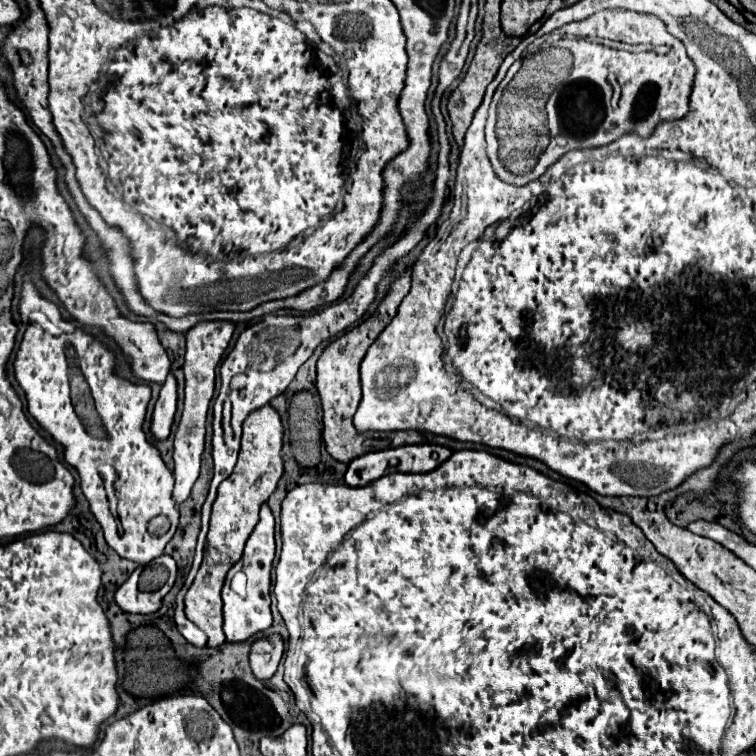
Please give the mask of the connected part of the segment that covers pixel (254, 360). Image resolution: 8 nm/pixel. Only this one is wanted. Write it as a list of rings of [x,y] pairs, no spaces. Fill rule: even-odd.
[[[404,232],[400,236],[398,242],[394,242],[390,248],[386,248],[382,254],[378,254],[374,258],[372,268],[368,270],[368,274],[358,282],[358,286],[354,288],[354,292],[348,298],[342,298],[340,302],[334,302],[330,306],[308,312],[308,314],[290,314],[290,316],[278,316],[278,314],[266,314],[262,316],[258,322],[250,324],[246,328],[246,332],[240,334],[240,338],[236,340],[236,346],[232,348],[232,352],[222,360],[220,364],[220,378],[222,378],[222,388],[220,394],[214,402],[214,438],[212,438],[212,456],[214,456],[214,478],[212,478],[212,486],[210,486],[210,494],[206,498],[204,510],[202,510],[202,528],[208,528],[208,520],[210,520],[210,508],[212,508],[212,498],[216,496],[216,488],[222,480],[226,480],[236,464],[236,456],[240,450],[240,434],[242,434],[242,422],[246,420],[246,416],[250,412],[254,412],[256,408],[262,408],[266,404],[270,404],[270,400],[274,400],[276,396],[284,394],[284,390],[288,388],[288,384],[294,380],[298,368],[312,356],[314,348],[330,338],[336,336],[338,332],[344,332],[348,326],[352,326],[356,320],[362,318],[362,314],[366,312],[366,308],[370,306],[370,302],[374,300],[374,288],[378,284],[378,280],[382,278],[384,270],[398,260],[400,256],[404,256],[406,252],[410,252],[414,248],[412,240],[408,240],[408,232]],[[238,372],[244,372],[250,382],[244,390],[230,390],[230,378]],[[224,400],[232,402],[232,430],[234,430],[234,440],[226,442],[224,438],[224,428],[222,428],[222,404]]]

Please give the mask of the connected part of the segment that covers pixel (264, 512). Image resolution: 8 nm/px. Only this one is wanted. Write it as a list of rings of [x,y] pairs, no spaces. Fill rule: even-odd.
[[[268,504],[260,508],[260,520],[252,530],[242,558],[230,568],[224,588],[222,588],[222,602],[224,602],[224,634],[228,642],[240,642],[250,638],[256,632],[270,628],[272,614],[270,614],[270,566],[276,556],[276,542],[274,542],[274,516]],[[236,574],[244,574],[246,582],[240,592],[234,590],[232,578]]]

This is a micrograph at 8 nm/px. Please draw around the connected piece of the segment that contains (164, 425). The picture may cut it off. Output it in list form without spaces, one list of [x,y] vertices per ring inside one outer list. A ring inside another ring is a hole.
[[[170,372],[166,382],[162,384],[160,390],[160,398],[156,402],[154,408],[154,416],[152,416],[152,434],[156,440],[164,440],[170,434],[170,426],[176,414],[176,402],[178,402],[178,394],[176,394],[176,378]]]

